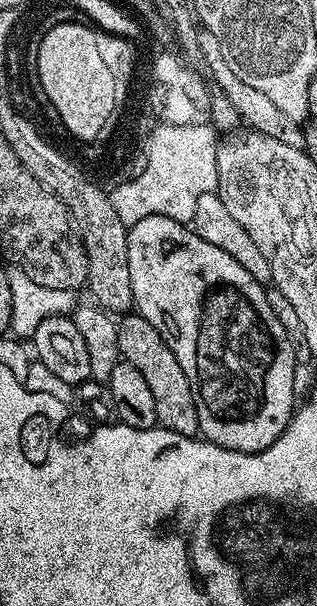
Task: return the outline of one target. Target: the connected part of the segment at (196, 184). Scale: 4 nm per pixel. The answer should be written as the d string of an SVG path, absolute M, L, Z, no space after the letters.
M160 123L160 132L152 140L151 161L138 181L116 192L112 199L118 219L132 224L150 215L162 215L175 221L190 223L198 199L216 191L218 163L216 162L217 130L206 125L169 125Z

